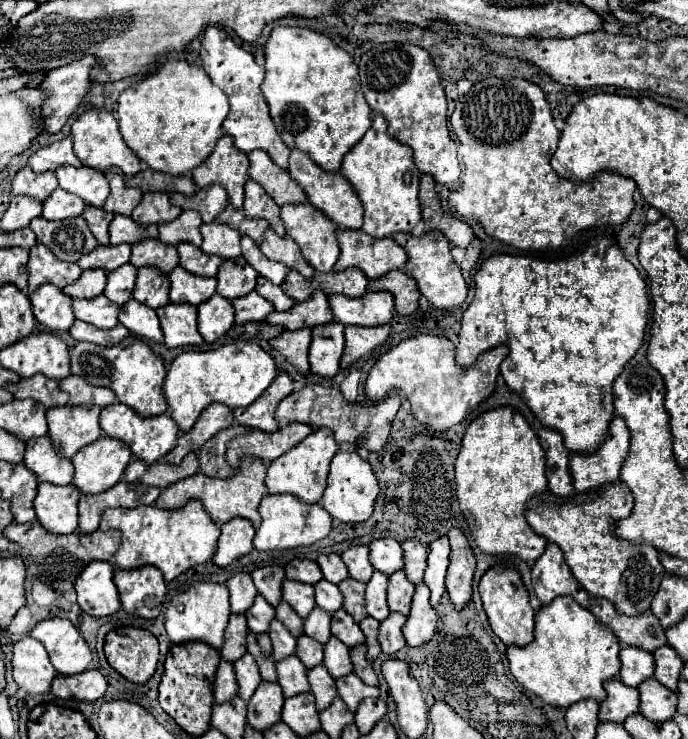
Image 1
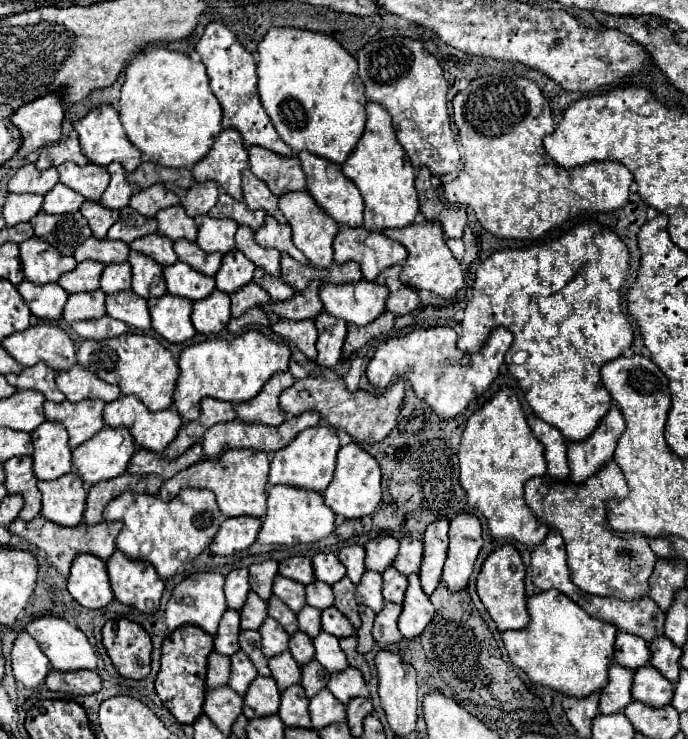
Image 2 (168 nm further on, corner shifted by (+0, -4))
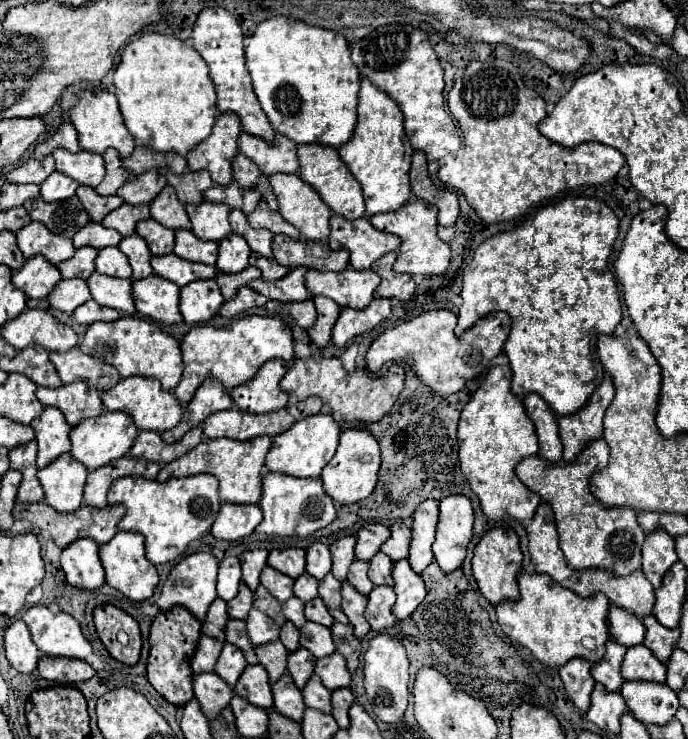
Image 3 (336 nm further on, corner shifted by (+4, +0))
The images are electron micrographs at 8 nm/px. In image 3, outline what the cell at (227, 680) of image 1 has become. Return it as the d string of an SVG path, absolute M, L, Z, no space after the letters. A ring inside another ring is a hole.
M200 636L198 640L198 648L196 648L196 654L192 658L192 670L194 674L204 674L204 672L214 672L214 666L216 666L216 660L220 658L220 652L222 652L222 646L218 640L210 638L210 636Z

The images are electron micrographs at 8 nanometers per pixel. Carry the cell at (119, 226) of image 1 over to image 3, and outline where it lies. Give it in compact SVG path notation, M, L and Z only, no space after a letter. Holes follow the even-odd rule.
M122 204L120 208L116 208L114 212L110 212L102 224L106 228L114 228L118 230L122 236L132 236L136 230L136 224L140 220L148 220L150 218L150 210L146 204L140 206L132 206L132 204Z

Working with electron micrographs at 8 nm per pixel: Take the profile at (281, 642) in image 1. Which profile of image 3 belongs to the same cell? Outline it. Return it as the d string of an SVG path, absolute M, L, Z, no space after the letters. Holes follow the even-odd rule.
M256 608L250 610L246 618L246 626L248 626L248 636L254 646L274 642L280 636L280 626L276 626L274 620L268 620L268 616L264 616L264 612Z

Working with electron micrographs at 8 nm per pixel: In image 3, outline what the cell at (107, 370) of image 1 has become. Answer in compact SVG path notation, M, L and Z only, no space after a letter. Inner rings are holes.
M124 316L116 322L96 322L88 326L84 340L80 342L80 350L88 356L112 364L122 378L144 376L154 378L162 384L164 390L174 390L182 376L182 356L176 338L162 332L156 322Z

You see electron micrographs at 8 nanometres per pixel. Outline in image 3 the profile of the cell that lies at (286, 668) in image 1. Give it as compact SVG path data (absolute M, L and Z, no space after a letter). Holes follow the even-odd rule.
M280 640L258 646L256 648L256 656L260 660L260 664L266 668L270 682L274 684L276 680L280 680L280 676L286 672L286 658L288 658L288 650L284 648L284 644Z

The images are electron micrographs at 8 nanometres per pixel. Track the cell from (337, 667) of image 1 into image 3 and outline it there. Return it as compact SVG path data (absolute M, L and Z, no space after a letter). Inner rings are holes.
M308 622L304 628L300 628L300 646L306 646L316 658L324 658L336 652L330 628Z

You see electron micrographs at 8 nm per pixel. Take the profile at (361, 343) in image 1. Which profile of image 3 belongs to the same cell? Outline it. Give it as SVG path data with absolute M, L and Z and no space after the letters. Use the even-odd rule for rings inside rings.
M374 298L370 302L368 308L364 310L352 310L352 308L344 308L340 310L340 318L334 326L332 332L332 342L338 348L344 348L348 340L352 340L354 336L360 336L372 328L376 328L382 320L390 318L390 300L388 298Z

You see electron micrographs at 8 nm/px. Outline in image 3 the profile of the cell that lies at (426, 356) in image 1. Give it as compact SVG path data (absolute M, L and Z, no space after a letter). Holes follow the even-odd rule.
M448 310L424 312L424 314L416 316L414 320L402 322L400 326L380 334L372 342L372 346L370 346L368 354L366 354L366 364L368 364L370 372L378 372L386 362L406 362L412 370L416 370L416 376L428 388L432 388L440 396L450 396L450 394L456 394L458 390L462 390L468 380L478 378L478 374L488 366L488 362L500 354L508 334L510 334L510 318L508 318L506 312L492 312L492 314L488 314L486 318L478 320L472 328L468 328L460 338L454 336L454 314L452 312L448 312Z

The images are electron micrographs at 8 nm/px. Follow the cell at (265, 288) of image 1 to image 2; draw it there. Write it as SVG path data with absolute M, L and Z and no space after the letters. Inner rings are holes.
M256 268L256 270L254 270L254 282L260 284L260 286L270 294L272 300L288 300L288 298L292 298L292 294L294 294L294 290L292 290L288 284L284 284L282 278L268 276L262 268Z

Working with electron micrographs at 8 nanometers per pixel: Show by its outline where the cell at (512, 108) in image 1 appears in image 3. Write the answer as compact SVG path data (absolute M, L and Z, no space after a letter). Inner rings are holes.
M492 58L486 62L472 62L464 70L464 76L454 82L454 88L448 94L448 108L462 128L464 144L452 162L442 162L438 178L444 186L460 190L476 214L488 224L524 218L536 206L542 206L552 198L576 192L584 186L602 186L614 180L626 164L626 158L606 144L584 142L578 148L568 150L544 138L538 132L538 124L546 118L546 102L524 84L518 68L506 60Z

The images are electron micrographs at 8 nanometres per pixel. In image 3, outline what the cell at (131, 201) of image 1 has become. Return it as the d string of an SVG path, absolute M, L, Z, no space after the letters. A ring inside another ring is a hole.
M108 148L104 152L104 162L106 162L106 176L104 176L102 184L96 188L96 192L100 196L112 196L112 194L116 194L118 188L122 188L128 182L130 174L122 168L120 154L114 148Z

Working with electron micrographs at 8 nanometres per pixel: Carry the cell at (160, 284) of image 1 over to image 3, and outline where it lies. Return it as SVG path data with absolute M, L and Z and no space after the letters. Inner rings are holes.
M128 236L128 238L122 238L122 242L118 244L118 248L126 254L126 258L130 260L130 266L132 266L132 280L140 280L140 278L148 278L152 276L152 266L150 266L150 248L148 244L138 236Z

